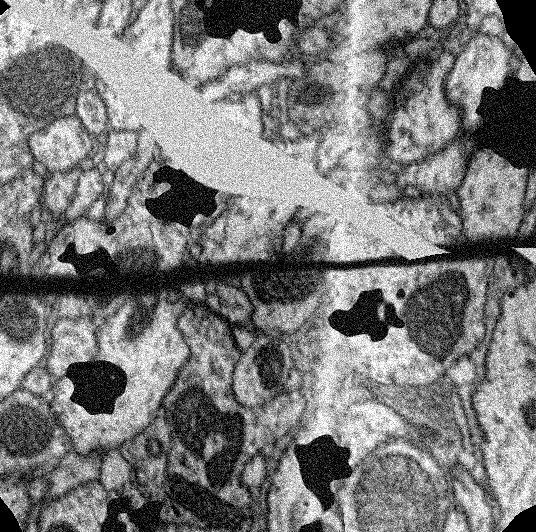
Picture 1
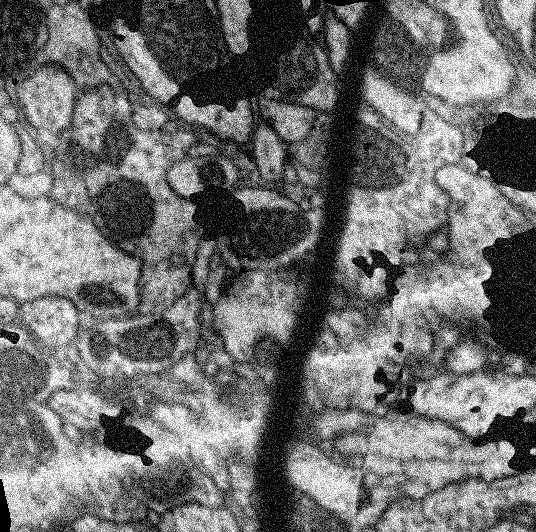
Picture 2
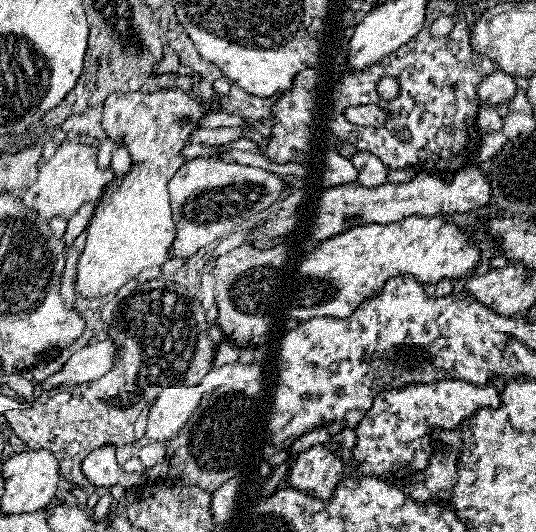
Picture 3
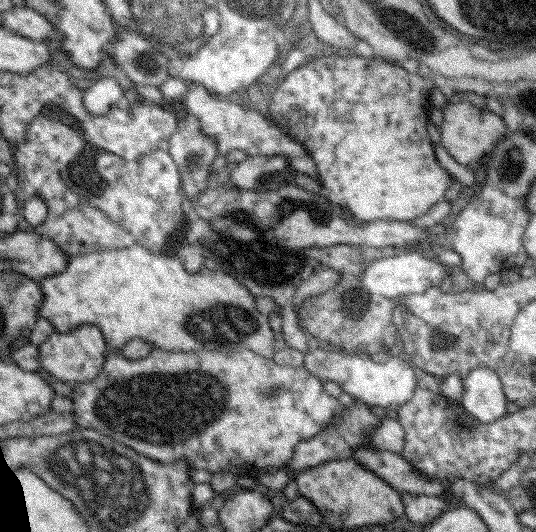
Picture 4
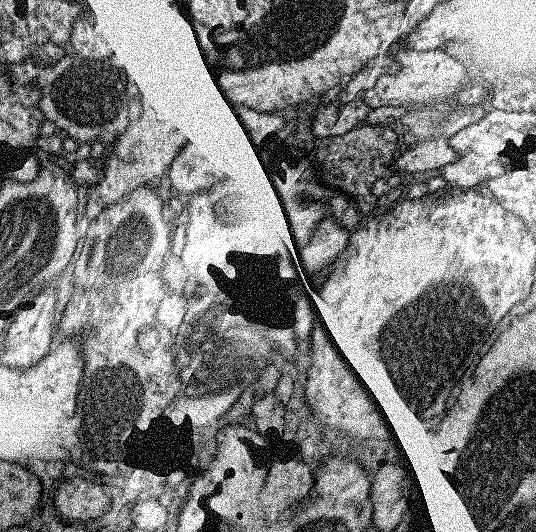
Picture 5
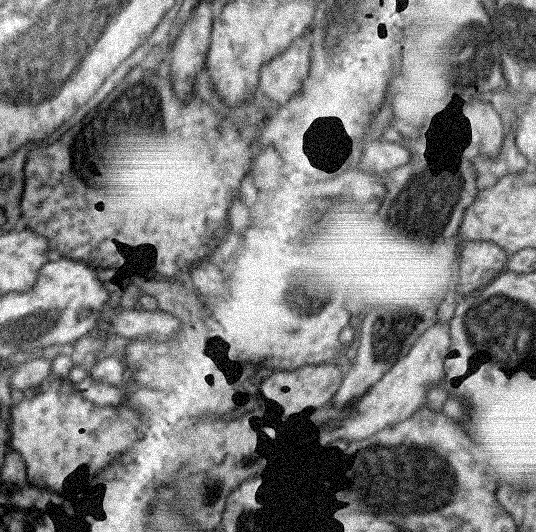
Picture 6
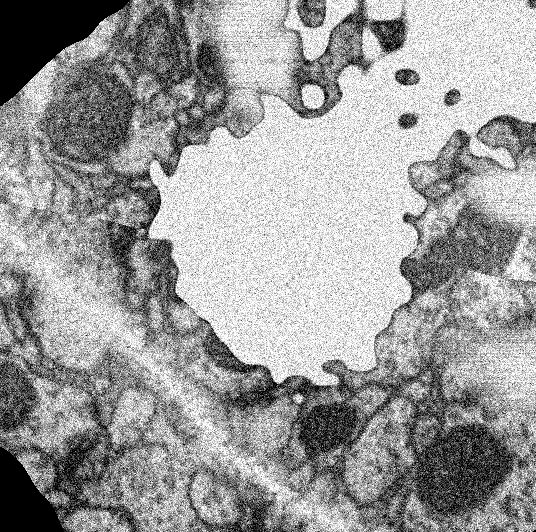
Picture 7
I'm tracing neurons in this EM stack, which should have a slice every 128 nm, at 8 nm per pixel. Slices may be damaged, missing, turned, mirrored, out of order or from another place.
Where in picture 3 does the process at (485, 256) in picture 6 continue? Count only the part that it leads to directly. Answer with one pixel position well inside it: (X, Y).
(509, 290)

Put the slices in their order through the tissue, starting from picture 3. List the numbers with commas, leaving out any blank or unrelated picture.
3, 7, 4, 1, 2, 5, 6

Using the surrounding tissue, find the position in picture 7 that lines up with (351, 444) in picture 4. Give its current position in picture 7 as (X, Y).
(346, 426)

